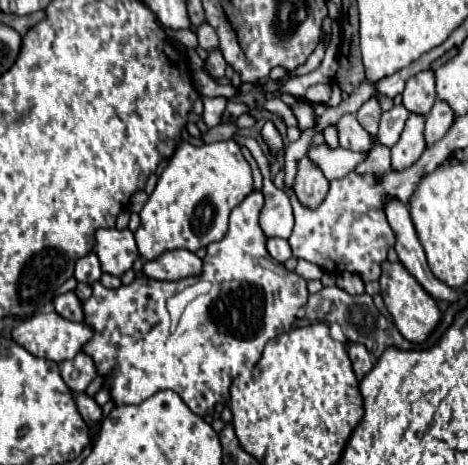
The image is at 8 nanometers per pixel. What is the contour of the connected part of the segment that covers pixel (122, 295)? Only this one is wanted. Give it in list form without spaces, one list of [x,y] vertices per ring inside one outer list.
[[[253,191],[245,197],[245,201],[231,211],[229,229],[225,237],[207,247],[207,255],[203,259],[203,275],[199,279],[207,279],[213,287],[209,293],[199,295],[193,303],[187,305],[175,333],[171,333],[171,319],[167,311],[167,299],[193,285],[197,277],[181,279],[181,281],[159,281],[147,275],[137,277],[131,285],[121,285],[119,289],[107,289],[101,283],[93,285],[93,295],[83,303],[85,309],[85,325],[93,329],[93,337],[83,345],[83,353],[87,353],[95,367],[97,375],[105,379],[103,387],[109,389],[111,401],[115,405],[129,405],[135,401],[145,401],[157,391],[171,389],[175,391],[185,405],[205,417],[215,411],[217,401],[229,399],[229,385],[235,375],[245,369],[252,369],[253,363],[259,361],[265,343],[281,333],[287,333],[297,317],[297,311],[307,303],[307,285],[297,273],[287,271],[281,263],[273,261],[273,257],[265,249],[267,237],[259,227],[259,213],[263,207],[263,193]]]

